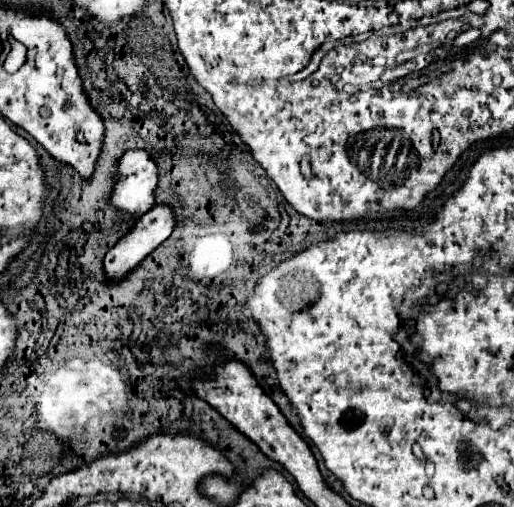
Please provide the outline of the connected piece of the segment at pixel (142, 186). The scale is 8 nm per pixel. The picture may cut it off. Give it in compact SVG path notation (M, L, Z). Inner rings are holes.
M141 149L125 151L117 161L115 189L109 203L123 219L137 219L153 207L153 191L157 187L157 165Z

